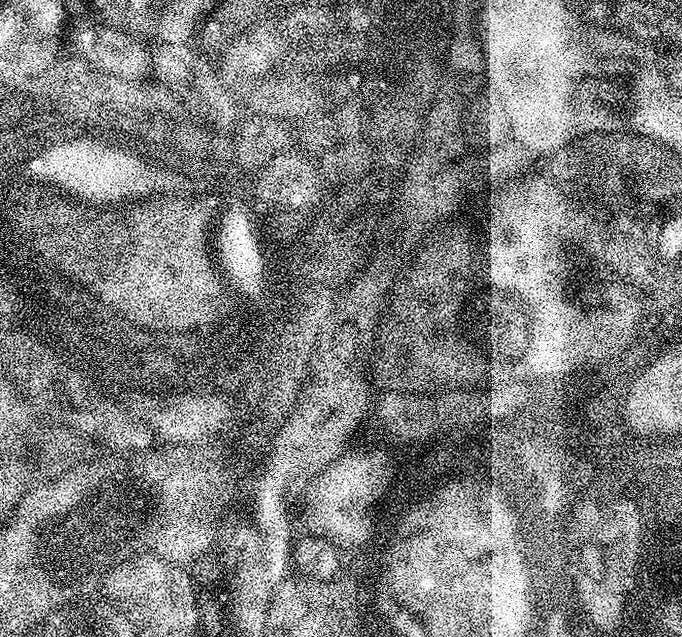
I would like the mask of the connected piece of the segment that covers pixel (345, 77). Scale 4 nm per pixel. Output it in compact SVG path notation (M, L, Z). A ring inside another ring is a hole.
M317 2L314 5L306 5L302 8L291 9L284 12L262 24L256 28L249 30L244 36L240 37L231 48L228 49L223 57L224 68L222 64L222 72L226 77L226 83L233 93L238 97L239 103L244 104L257 116L272 116L275 120L285 122L293 122L292 120L303 121L305 118L313 118L321 113L326 113L331 109L346 105L353 99L355 92L359 90L360 83L366 80L366 61L370 56L370 41L374 36L374 16L367 12L360 4L323 4Z

